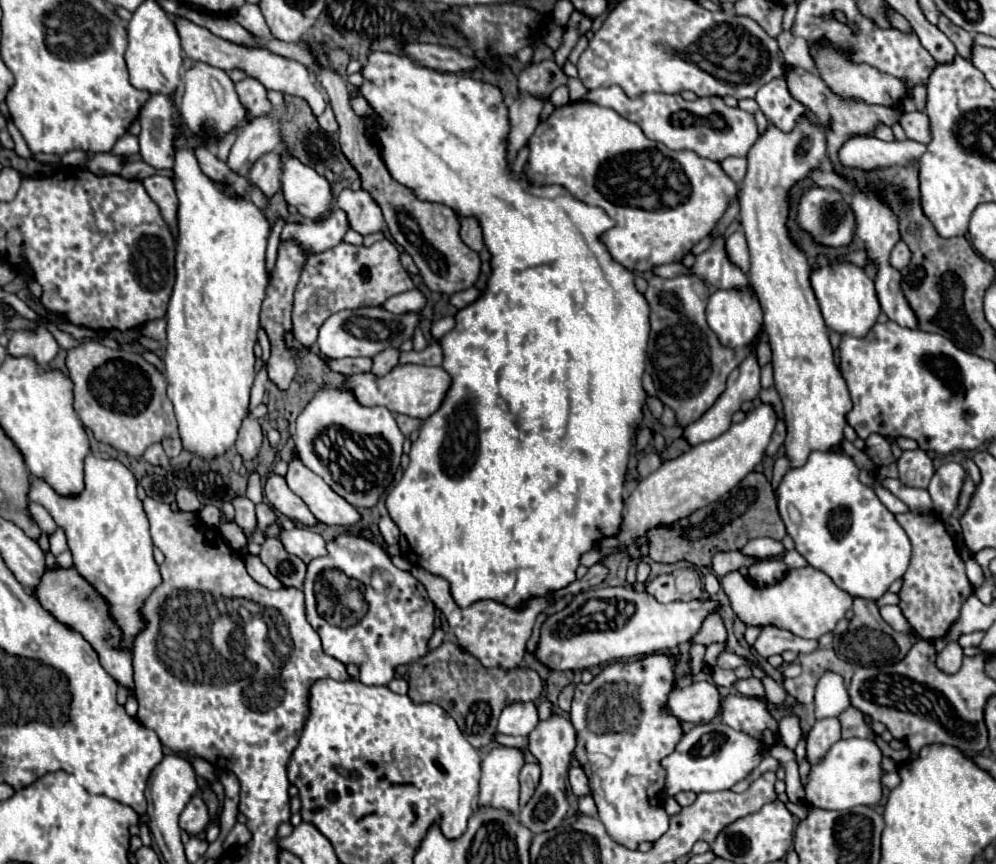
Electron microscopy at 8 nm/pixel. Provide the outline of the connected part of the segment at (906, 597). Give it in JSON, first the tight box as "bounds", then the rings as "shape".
{"bounds":[895,511,973,639],"shape":[[[907,511],[897,515],[895,519],[905,529],[913,545],[911,563],[903,575],[903,587],[899,591],[899,607],[907,623],[921,639],[941,639],[957,621],[963,603],[973,595],[973,585],[965,575],[965,561],[957,553],[953,535],[935,511],[927,515]]]}

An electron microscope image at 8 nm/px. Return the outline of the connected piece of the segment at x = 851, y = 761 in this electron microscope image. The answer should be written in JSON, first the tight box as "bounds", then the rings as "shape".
{"bounds":[805,739,881,809],"shape":[[[871,739],[837,741],[823,763],[813,765],[805,787],[805,803],[821,809],[851,809],[855,805],[875,805],[881,799],[881,751]]]}

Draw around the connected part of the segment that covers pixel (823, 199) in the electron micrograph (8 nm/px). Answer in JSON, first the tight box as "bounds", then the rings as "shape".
{"bounds":[797,189,853,247],"shape":[[[809,189],[799,203],[797,223],[821,245],[841,247],[853,241],[853,213],[839,191]]]}

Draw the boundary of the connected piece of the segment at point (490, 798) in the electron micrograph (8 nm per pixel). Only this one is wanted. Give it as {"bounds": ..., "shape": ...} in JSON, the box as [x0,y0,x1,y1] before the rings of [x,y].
{"bounds":[479,747,525,813],"shape":[[[495,747],[481,761],[481,791],[479,805],[505,807],[511,813],[519,813],[519,773],[525,765],[525,751],[521,747]]]}

